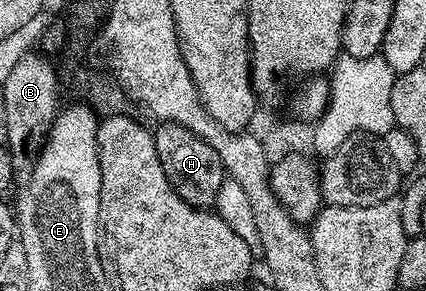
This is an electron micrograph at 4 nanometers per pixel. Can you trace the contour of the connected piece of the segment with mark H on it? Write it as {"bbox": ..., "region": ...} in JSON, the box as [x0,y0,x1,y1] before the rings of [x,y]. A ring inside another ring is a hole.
{"bbox":[154,120,226,209],"region":[[[165,120],[156,126],[154,146],[158,150],[158,158],[162,162],[162,170],[170,186],[174,186],[177,194],[195,208],[211,209],[215,205],[218,190],[226,178],[220,155],[216,153],[214,146],[210,146],[210,142],[206,142],[194,130],[188,130],[178,122]]]}

